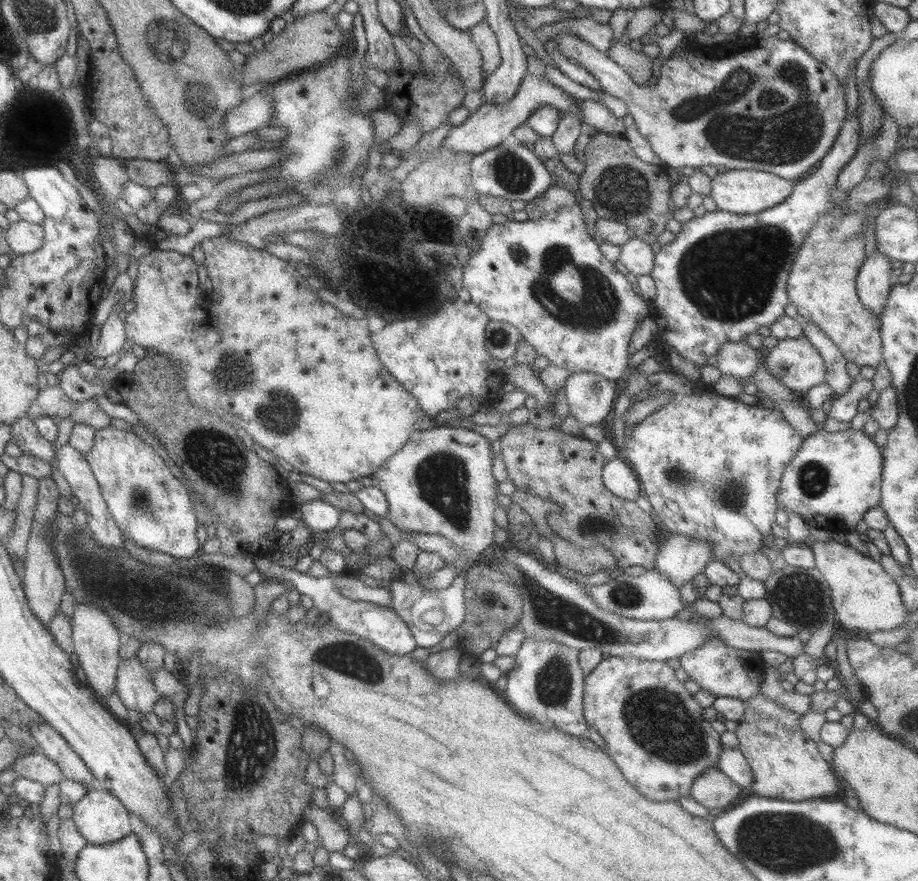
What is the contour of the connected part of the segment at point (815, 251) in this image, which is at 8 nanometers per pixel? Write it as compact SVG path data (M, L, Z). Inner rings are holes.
M834 186L830 200L827 201L827 211L811 228L796 252L787 277L786 293L789 304L795 306L798 316L816 324L839 347L847 362L874 369L882 361L880 319L872 316L859 302L855 279L865 256L862 216L875 203L844 212L842 204L845 199L846 192ZM833 209L839 209L842 214L830 216Z

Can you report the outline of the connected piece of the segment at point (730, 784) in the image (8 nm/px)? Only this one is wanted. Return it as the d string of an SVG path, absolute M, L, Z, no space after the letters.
M711 767L699 773L691 783L690 796L707 810L720 808L722 811L735 804L741 787L725 776L718 768Z

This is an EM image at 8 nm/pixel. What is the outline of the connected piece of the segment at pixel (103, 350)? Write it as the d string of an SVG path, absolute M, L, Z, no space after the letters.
M112 306L111 312L101 325L97 345L90 349L87 362L91 362L92 358L105 358L111 354L117 354L121 350L121 346L125 344L126 334L123 321L117 317L117 313L118 310L113 309Z

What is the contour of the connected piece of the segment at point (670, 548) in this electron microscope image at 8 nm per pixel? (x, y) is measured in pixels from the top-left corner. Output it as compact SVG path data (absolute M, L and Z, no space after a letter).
M671 533L659 544L658 553L650 569L667 577L668 581L680 590L686 582L703 572L712 558L710 544L704 540Z

